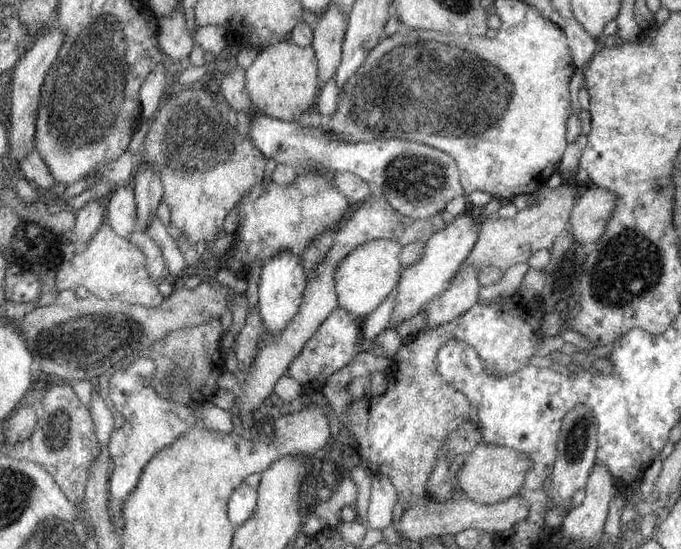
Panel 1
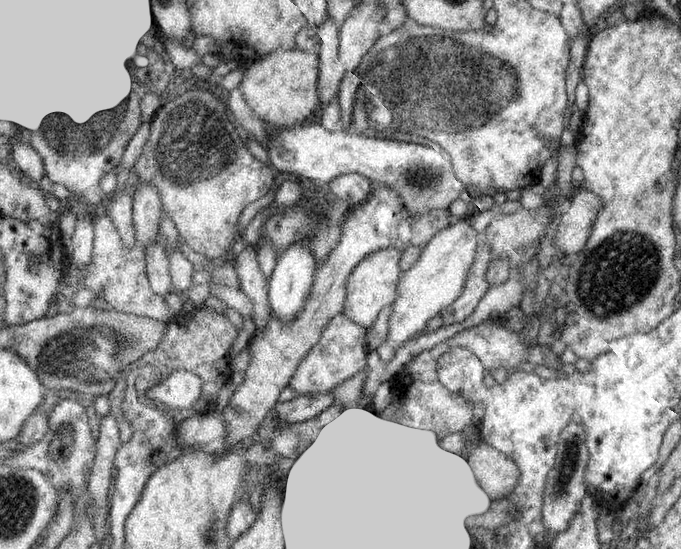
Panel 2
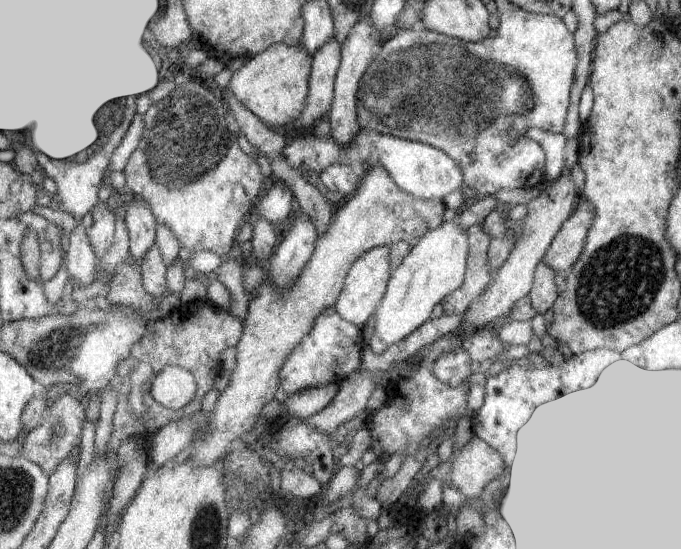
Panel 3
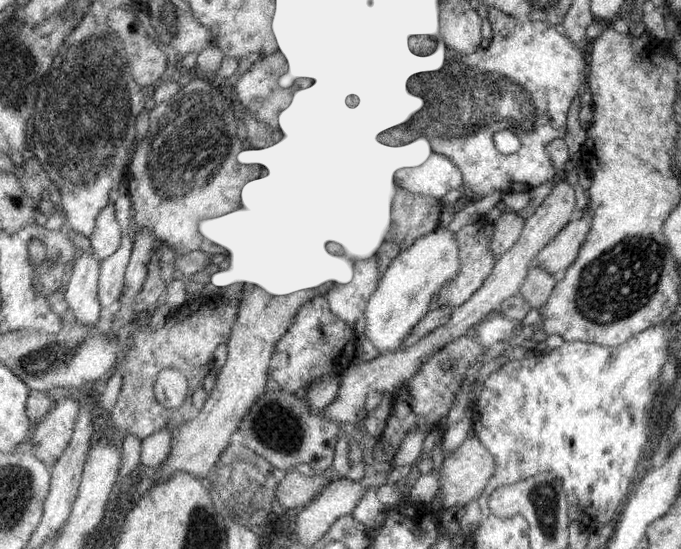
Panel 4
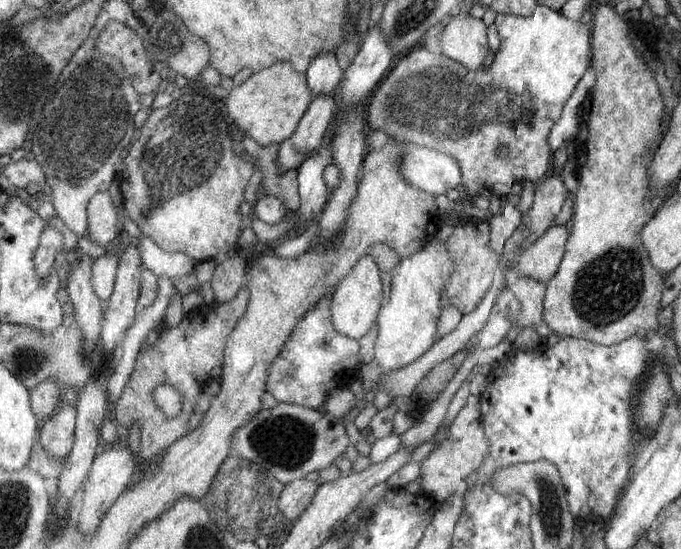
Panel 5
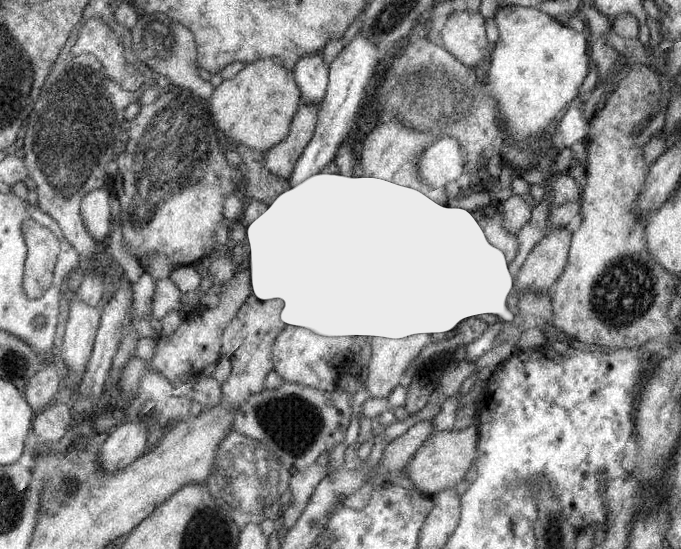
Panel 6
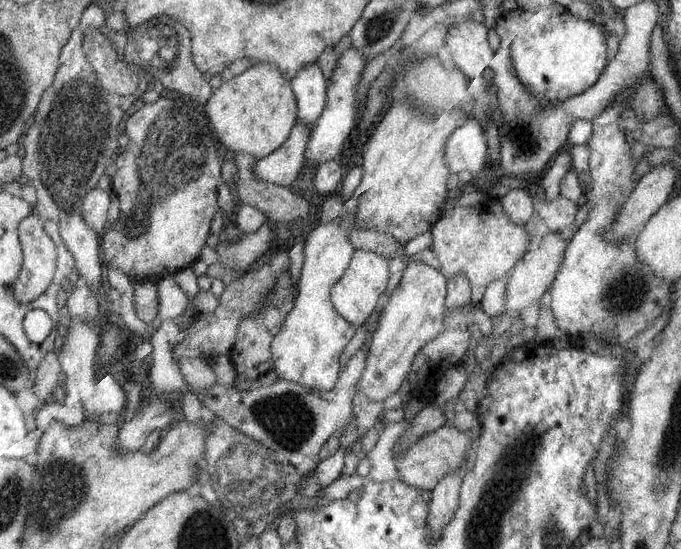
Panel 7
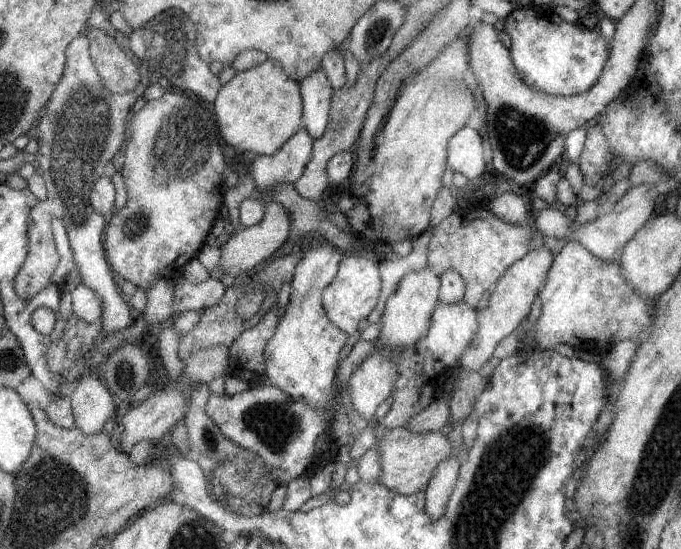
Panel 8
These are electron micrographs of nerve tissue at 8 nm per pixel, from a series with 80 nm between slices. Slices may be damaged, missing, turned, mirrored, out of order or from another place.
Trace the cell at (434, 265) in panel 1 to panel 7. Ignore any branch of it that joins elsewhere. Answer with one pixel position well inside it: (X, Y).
(414, 315)

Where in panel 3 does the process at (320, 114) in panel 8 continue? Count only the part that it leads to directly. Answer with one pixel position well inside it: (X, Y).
(319, 26)

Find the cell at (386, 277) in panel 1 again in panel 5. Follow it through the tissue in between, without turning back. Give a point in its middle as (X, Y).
(355, 307)

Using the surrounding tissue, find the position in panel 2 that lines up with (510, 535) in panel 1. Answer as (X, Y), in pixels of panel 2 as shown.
(513, 538)

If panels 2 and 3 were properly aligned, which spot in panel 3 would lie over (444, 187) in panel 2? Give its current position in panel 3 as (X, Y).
(439, 182)

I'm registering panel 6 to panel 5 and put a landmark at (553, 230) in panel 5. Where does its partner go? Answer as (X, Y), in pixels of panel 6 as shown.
(563, 225)

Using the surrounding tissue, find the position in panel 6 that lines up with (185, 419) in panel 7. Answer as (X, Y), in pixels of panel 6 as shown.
(184, 421)

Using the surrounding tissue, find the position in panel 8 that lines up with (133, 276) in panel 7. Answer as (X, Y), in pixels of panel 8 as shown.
(140, 270)

